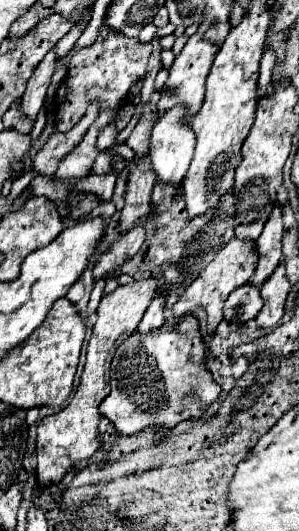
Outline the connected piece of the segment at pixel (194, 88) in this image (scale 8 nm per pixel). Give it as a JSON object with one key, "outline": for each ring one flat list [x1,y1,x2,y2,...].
{"outline":[[205,21,199,25,197,33,189,37,185,49,175,57,171,69,169,69,169,81,165,83,165,93,161,93,161,99,157,101,161,113,173,109,177,103,183,103,187,107,187,113,189,117,195,117,195,113,201,109,203,105,203,95,205,95,205,79,207,79,207,73,211,69,211,63,217,55,217,49,221,45,209,45,209,41,205,41,205,29,209,29,209,25,205,25]]}

